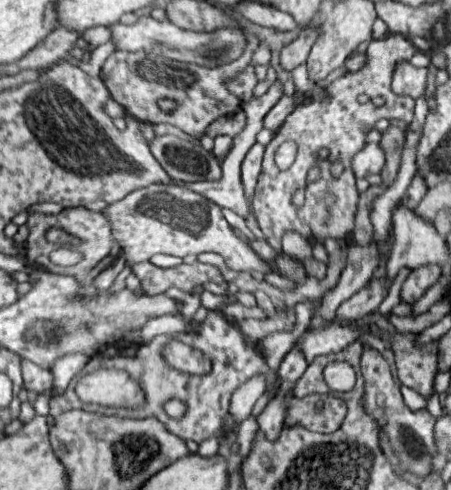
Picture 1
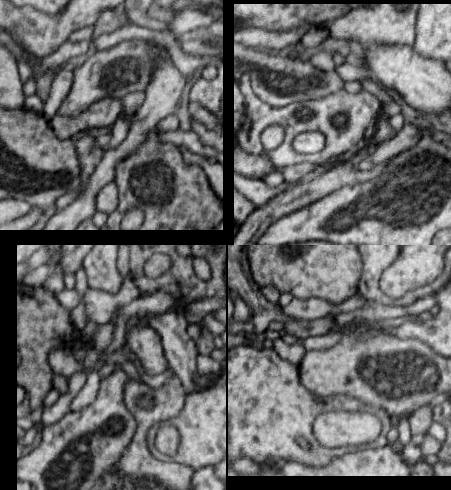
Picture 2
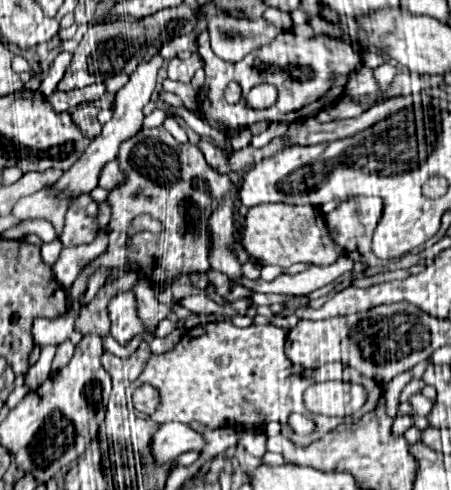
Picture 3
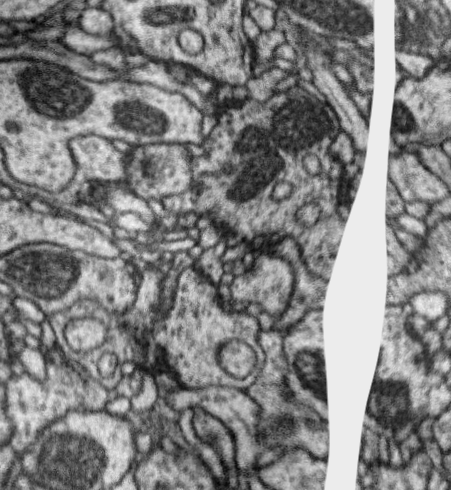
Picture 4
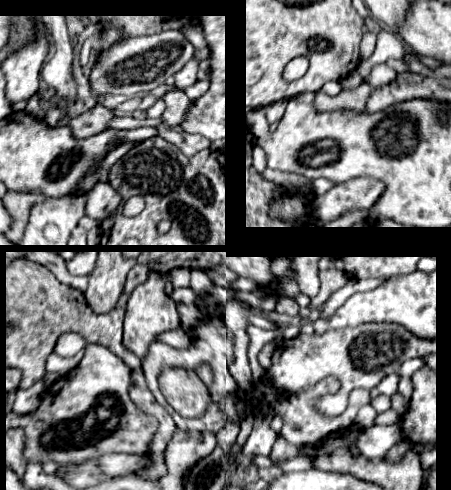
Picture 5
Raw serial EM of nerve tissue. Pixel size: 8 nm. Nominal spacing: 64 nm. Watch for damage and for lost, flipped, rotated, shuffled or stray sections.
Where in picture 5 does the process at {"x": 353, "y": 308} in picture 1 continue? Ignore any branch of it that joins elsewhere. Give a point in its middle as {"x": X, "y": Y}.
{"x": 148, "y": 309}

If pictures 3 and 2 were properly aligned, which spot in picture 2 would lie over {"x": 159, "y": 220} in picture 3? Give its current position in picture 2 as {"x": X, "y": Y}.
{"x": 178, "y": 259}

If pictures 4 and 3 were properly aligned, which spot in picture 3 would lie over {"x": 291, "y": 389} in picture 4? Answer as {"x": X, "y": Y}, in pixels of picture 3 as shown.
{"x": 111, "y": 425}

